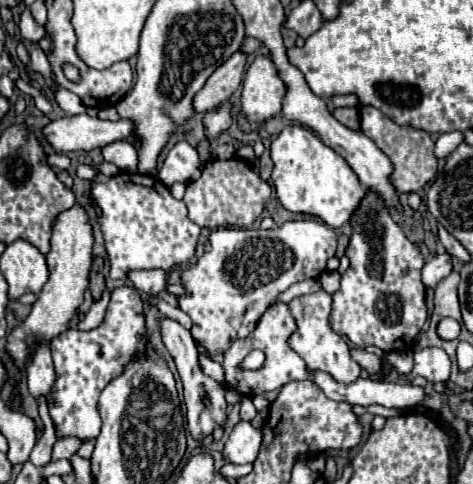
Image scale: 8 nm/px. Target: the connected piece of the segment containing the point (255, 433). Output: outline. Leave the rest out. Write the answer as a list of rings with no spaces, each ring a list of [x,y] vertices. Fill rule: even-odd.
[[[238,421],[226,441],[224,459],[230,463],[252,463],[258,457],[262,443],[262,429],[254,427],[248,421]]]

